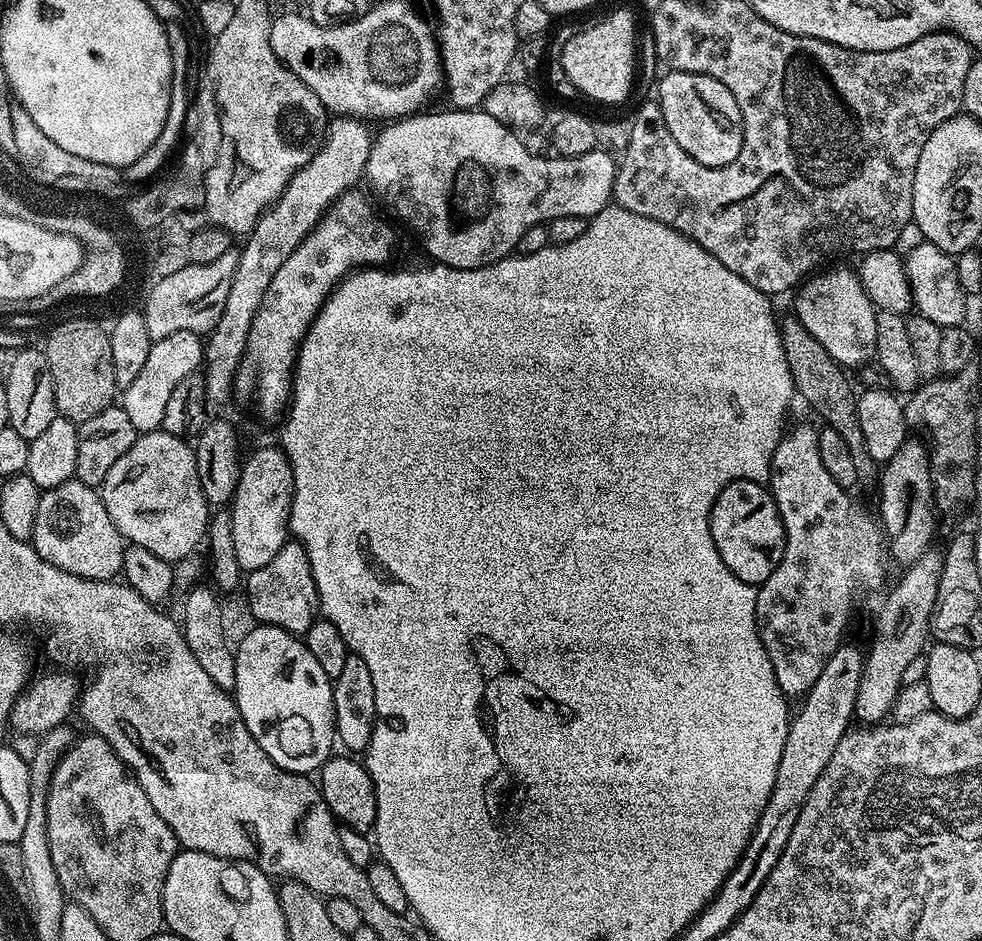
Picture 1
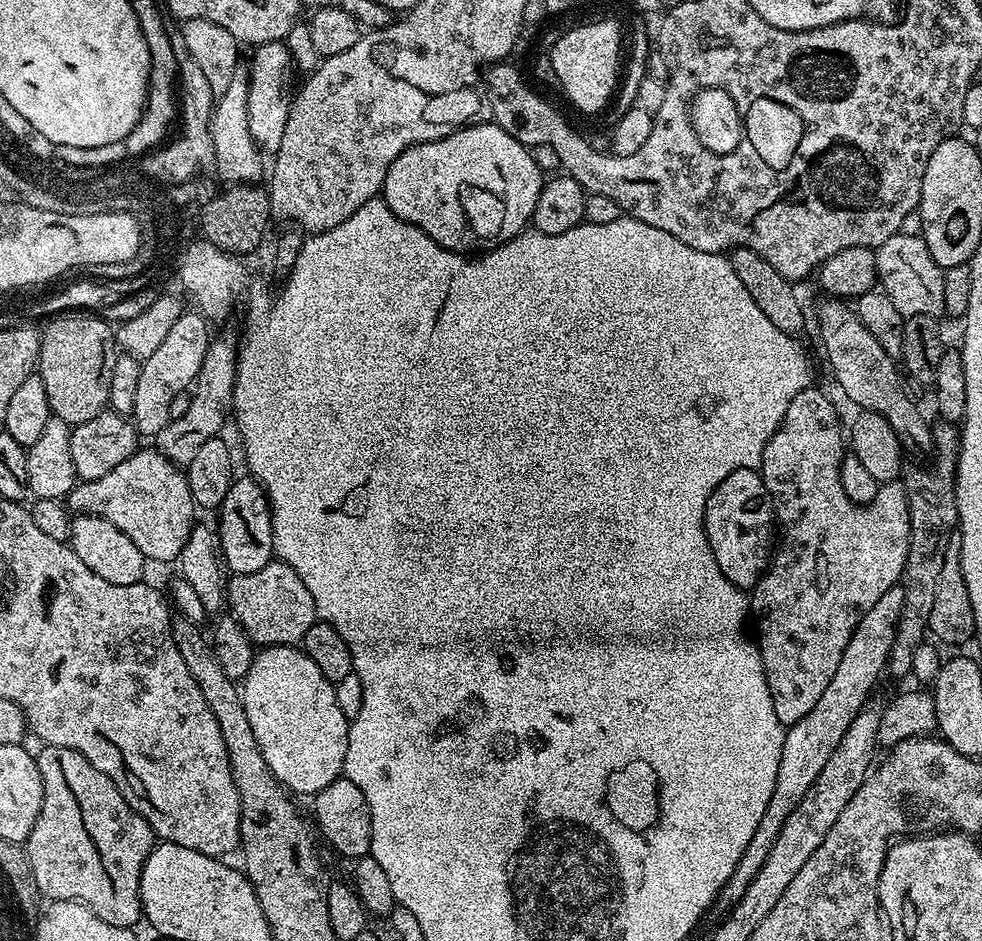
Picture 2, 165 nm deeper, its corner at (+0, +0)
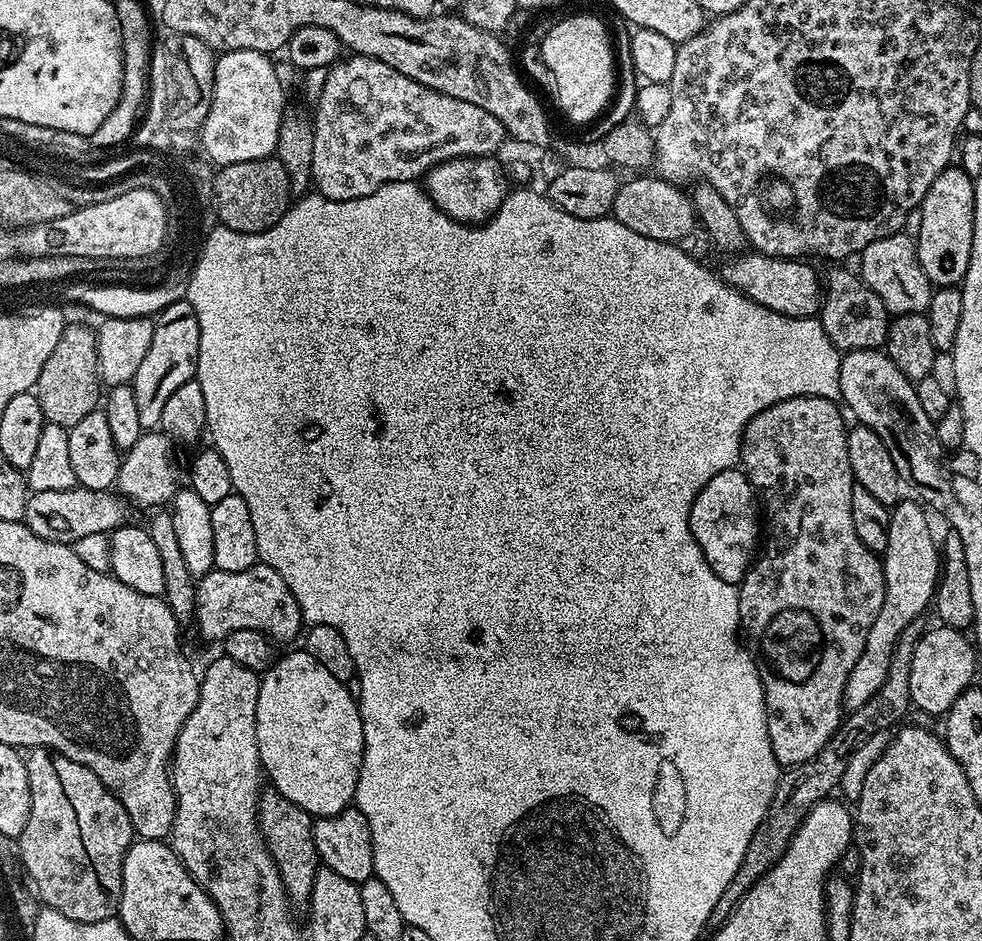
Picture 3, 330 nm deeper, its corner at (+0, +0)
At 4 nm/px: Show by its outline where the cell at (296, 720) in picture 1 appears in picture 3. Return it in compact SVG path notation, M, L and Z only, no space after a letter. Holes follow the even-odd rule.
M306 650L292 652L289 656L282 655L263 673L260 681L260 693L258 694L258 710L256 711L256 741L260 751L260 763L263 771L272 779L271 787L275 791L284 795L290 802L294 802L302 811L307 812L313 818L322 816L333 816L338 814L343 808L349 807L356 799L356 787L358 786L358 774L362 766L364 757L364 735L362 734L362 718L360 717L360 705L357 697L348 689L349 685L343 680L334 678L334 674L329 674L322 667L322 662L314 658Z

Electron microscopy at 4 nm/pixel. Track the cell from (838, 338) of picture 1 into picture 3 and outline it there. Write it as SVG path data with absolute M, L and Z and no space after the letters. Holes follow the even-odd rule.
M874 348L843 353L840 357L840 400L845 409L848 407L857 416L855 419L859 423L874 430L874 434L886 442L901 481L907 487L909 484L925 505L931 506L935 500L947 501L951 497L948 477L952 474L952 466L946 462L946 449L936 437L935 423L926 418L926 410L922 410L915 383L894 366L887 354Z

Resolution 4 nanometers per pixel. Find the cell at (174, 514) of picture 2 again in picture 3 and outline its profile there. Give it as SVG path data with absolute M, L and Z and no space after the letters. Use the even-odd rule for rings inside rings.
M79 486L70 490L42 490L29 495L22 523L38 538L55 544L74 545L76 540L88 534L108 534L113 528L121 527L128 516L124 507L125 501L111 491L99 492Z

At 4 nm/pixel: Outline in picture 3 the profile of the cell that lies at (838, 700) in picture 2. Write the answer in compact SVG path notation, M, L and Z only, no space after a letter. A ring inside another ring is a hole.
M901 499L891 509L888 545L882 553L884 601L882 610L878 610L878 618L874 618L874 626L870 626L866 646L854 670L850 670L850 678L844 687L844 707L848 710L862 706L867 700L874 698L878 690L882 690L882 682L886 682L886 674L890 670L891 658L902 630L906 630L911 620L921 619L927 608L929 611L936 594L936 585L940 583L942 552L938 547L937 537L936 540L932 537L932 528L924 513L925 505L912 500Z

